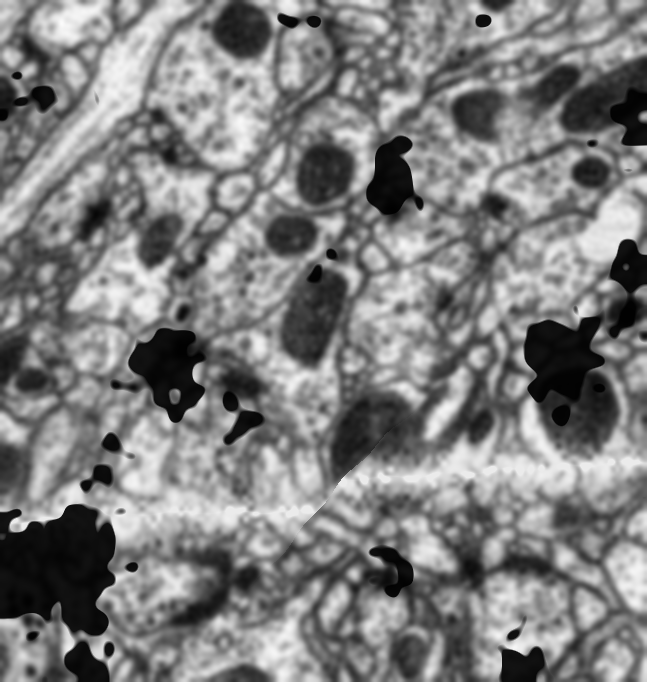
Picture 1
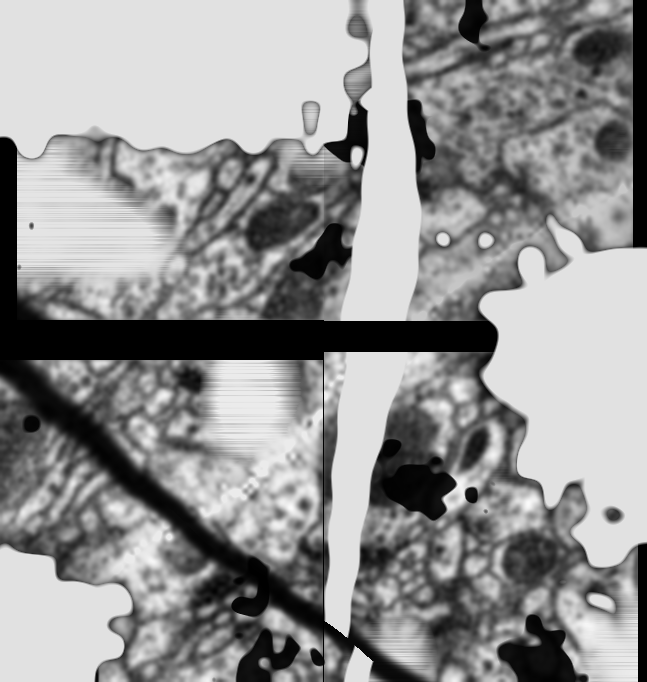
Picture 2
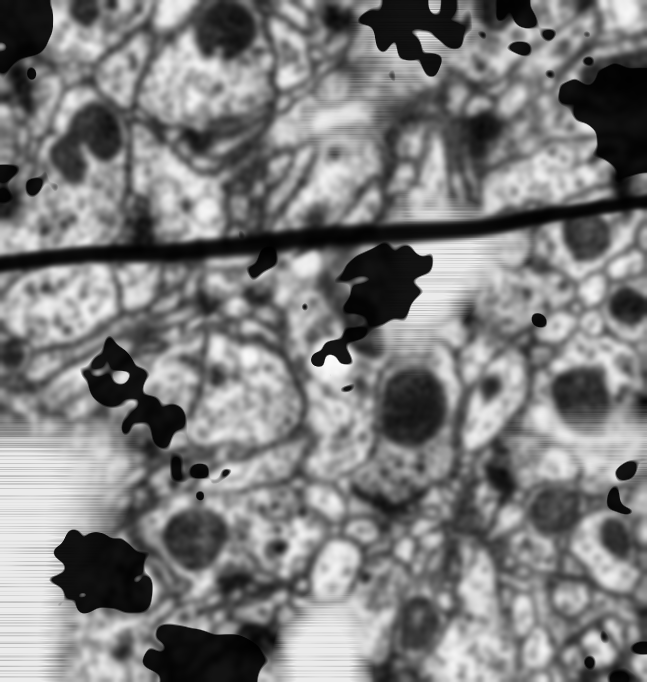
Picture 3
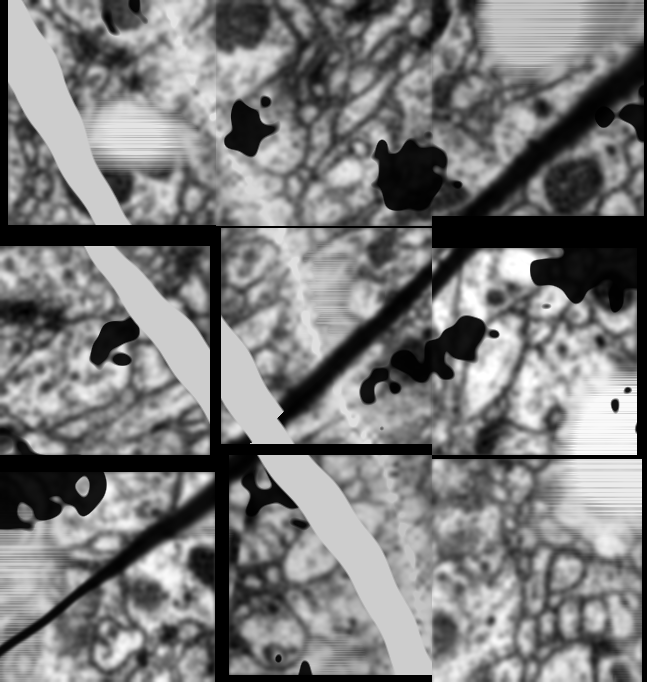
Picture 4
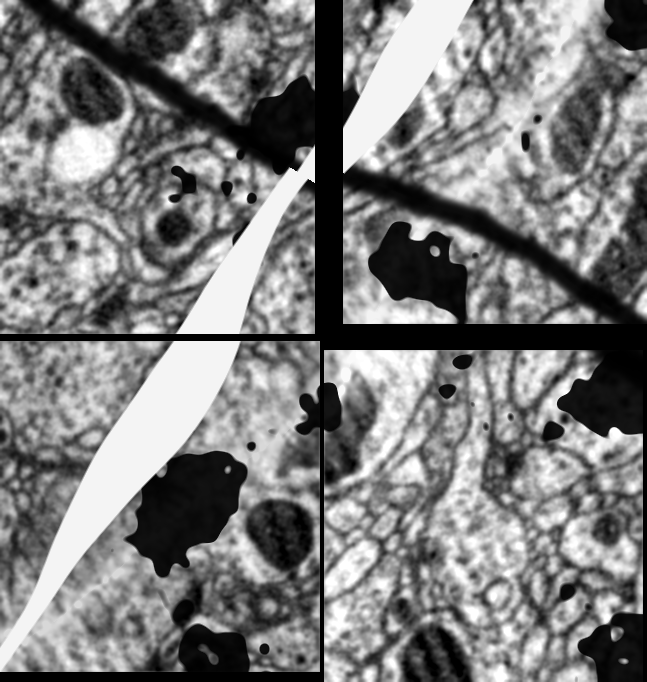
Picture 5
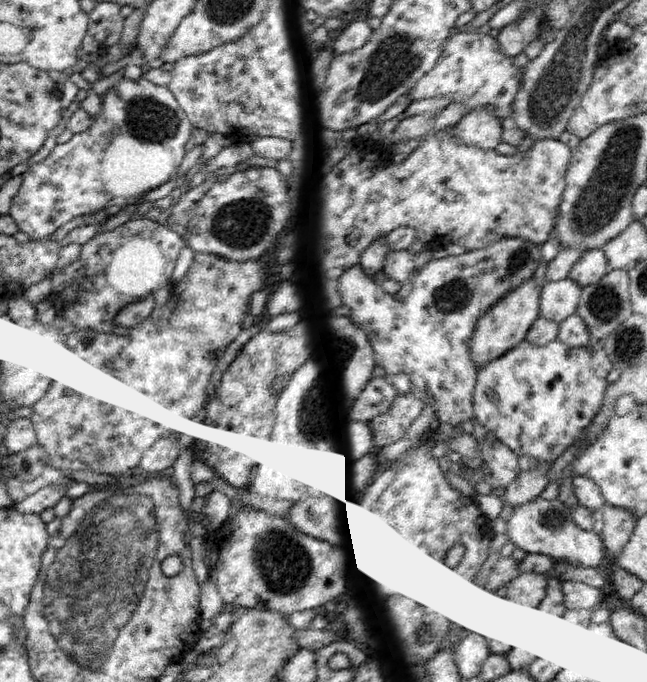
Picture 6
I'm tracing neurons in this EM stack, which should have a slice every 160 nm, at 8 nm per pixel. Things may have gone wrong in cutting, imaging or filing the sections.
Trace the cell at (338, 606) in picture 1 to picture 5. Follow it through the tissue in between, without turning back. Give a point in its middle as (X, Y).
(357, 561)

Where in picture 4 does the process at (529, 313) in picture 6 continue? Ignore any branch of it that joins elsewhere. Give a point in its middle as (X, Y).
(491, 366)

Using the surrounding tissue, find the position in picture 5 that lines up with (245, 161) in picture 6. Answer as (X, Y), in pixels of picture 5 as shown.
(184, 162)

